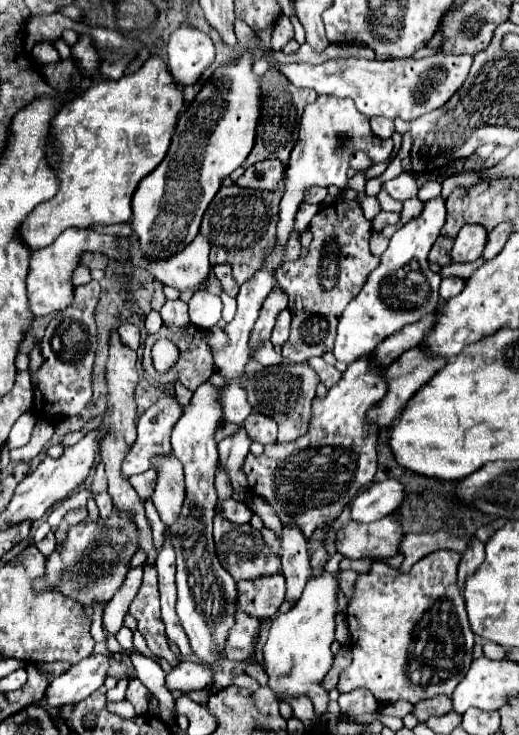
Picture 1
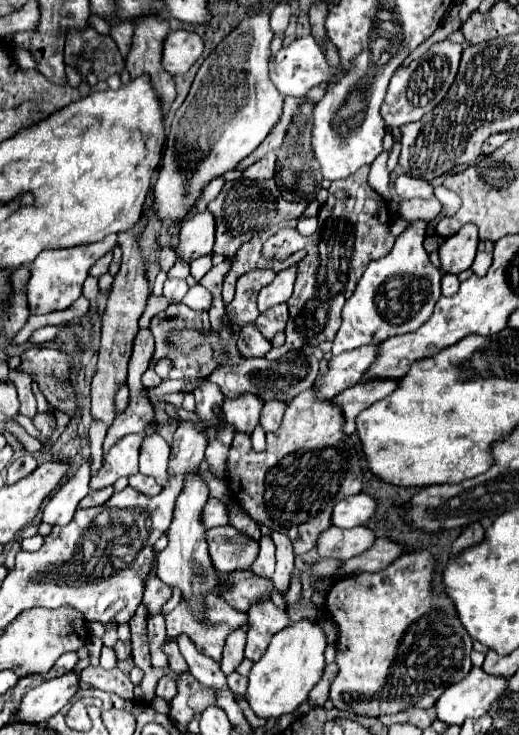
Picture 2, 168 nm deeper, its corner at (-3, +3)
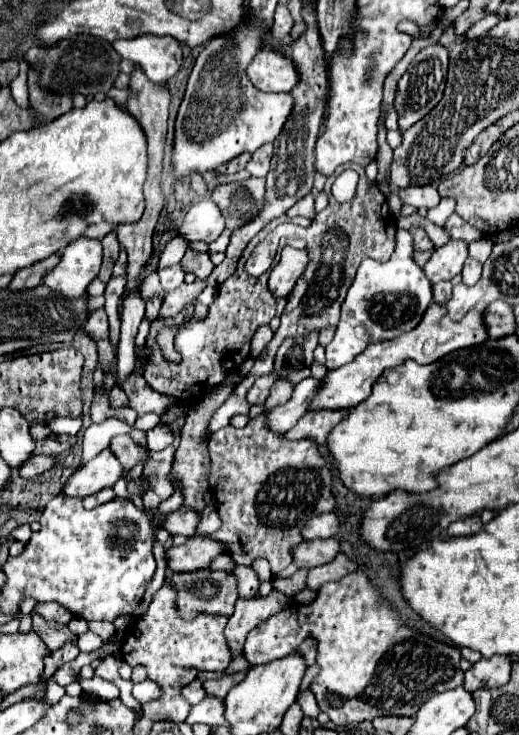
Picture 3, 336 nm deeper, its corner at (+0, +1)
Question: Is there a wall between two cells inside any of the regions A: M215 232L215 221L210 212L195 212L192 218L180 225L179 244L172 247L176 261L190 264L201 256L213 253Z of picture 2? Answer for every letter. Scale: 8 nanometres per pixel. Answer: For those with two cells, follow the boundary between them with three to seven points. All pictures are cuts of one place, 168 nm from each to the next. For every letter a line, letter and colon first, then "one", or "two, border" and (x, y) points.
A: one

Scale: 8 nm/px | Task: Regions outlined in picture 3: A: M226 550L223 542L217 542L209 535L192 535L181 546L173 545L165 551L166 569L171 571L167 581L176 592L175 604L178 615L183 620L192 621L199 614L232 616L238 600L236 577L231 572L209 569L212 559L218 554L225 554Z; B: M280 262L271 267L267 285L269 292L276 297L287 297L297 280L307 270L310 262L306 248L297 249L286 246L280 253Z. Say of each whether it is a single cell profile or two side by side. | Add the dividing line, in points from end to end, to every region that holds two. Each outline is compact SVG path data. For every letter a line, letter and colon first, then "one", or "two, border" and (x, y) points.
A: two, border (208, 569), (201, 568), (171, 573)
B: one

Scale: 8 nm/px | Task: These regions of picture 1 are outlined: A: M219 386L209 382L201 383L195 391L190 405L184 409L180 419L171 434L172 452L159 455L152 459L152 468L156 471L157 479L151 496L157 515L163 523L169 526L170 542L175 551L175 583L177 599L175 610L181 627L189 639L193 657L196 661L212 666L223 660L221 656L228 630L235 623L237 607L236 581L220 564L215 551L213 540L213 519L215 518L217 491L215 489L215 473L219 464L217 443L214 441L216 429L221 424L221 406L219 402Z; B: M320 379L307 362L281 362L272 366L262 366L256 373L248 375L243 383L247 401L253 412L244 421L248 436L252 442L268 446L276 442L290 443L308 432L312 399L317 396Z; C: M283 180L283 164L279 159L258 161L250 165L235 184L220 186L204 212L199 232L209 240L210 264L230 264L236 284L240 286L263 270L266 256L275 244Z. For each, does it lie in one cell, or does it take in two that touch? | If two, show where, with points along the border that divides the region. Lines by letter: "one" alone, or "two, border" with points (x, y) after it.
A: two, border (171, 454), (179, 461), (182, 467), (184, 495), (179, 514), (168, 525)
B: two, border (253, 412), (257, 411), (265, 414), (275, 422), (277, 441)
C: two, border (234, 184), (267, 190), (280, 187)

